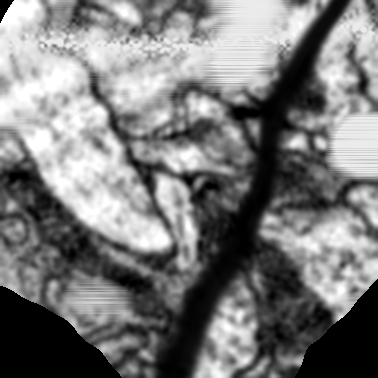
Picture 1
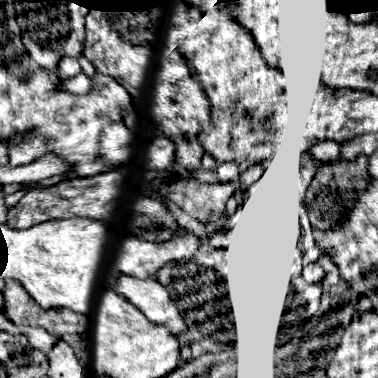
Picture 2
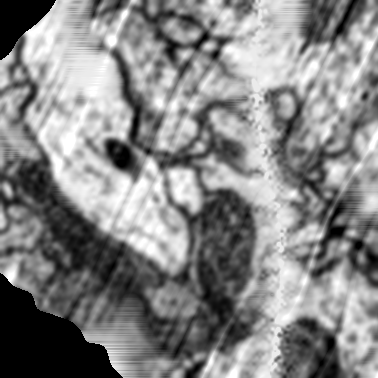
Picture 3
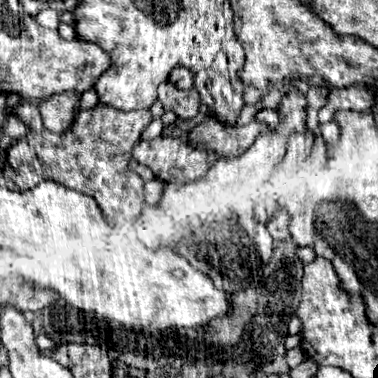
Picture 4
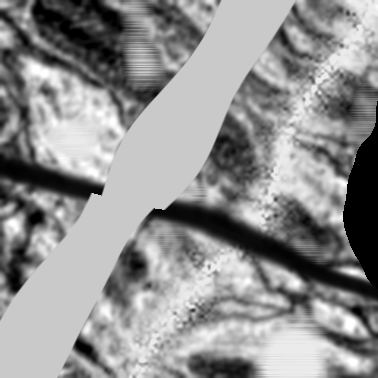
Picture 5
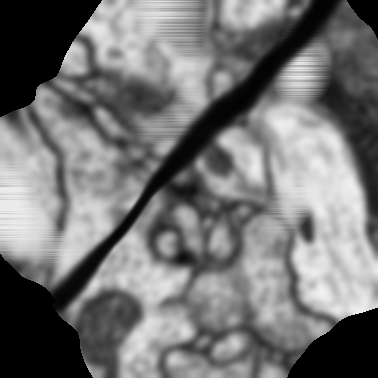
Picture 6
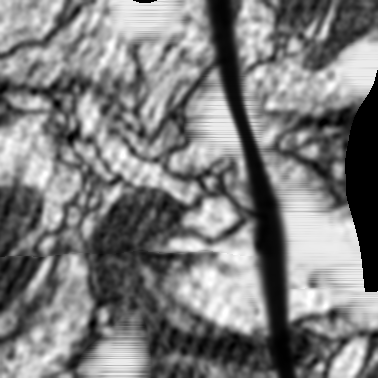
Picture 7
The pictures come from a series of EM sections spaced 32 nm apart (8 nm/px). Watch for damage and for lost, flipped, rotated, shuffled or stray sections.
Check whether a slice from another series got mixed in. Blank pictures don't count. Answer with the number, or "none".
5

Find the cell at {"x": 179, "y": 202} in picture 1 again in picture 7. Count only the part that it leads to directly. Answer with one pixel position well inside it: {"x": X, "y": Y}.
{"x": 217, "y": 211}

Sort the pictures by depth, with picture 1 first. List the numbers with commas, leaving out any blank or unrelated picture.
1, 2, 6, 3, 4, 7

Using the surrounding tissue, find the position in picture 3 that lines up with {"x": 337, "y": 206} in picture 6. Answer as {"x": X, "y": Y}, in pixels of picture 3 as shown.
{"x": 85, "y": 176}

